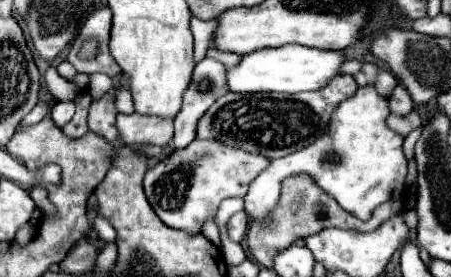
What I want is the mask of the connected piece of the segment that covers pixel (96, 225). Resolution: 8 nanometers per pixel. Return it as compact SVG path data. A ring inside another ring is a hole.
M95 217L95 221L93 221L93 229L97 231L97 235L99 235L99 239L103 239L103 241L115 241L115 237L117 237L117 233L115 233L115 229L111 227L111 223L105 219L103 221L103 217Z

